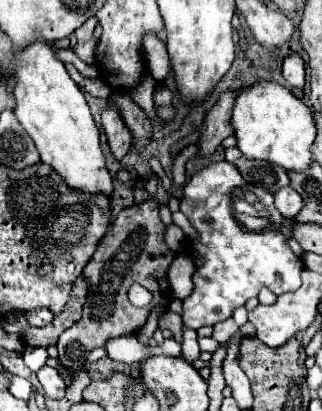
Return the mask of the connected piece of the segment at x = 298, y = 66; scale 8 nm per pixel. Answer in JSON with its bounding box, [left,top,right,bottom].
[283,54,305,88]

